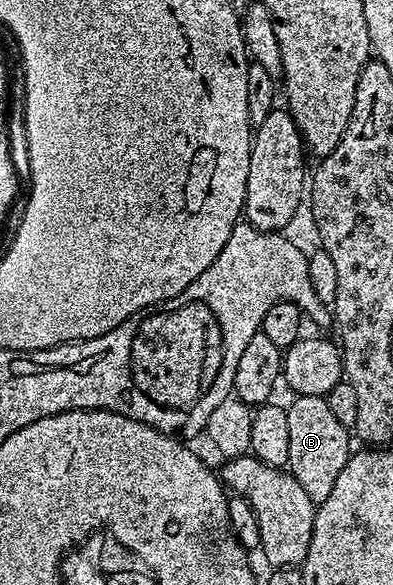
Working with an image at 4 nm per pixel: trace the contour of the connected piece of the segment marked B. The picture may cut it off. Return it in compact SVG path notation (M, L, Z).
M316 395L295 396L291 405L285 406L288 415L288 471L304 487L308 499L312 499L315 506L322 505L324 499L332 491L340 471L344 471L344 463L348 463L352 446L351 430L345 429L332 415L324 397Z

